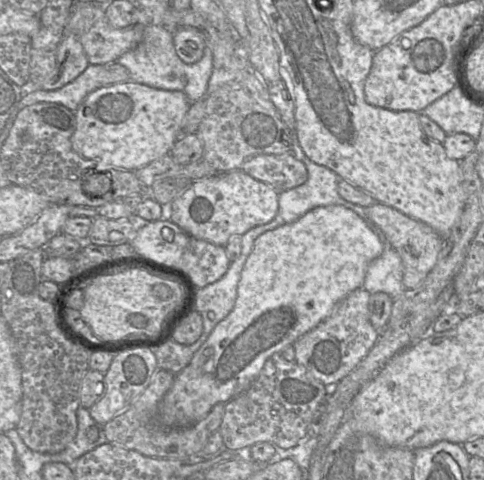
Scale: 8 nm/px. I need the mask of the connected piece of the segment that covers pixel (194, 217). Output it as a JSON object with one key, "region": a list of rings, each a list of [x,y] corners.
{"region":[[[239,169],[193,180],[192,185],[172,202],[170,220],[194,238],[225,247],[233,237],[271,222],[278,210],[279,193]]]}

